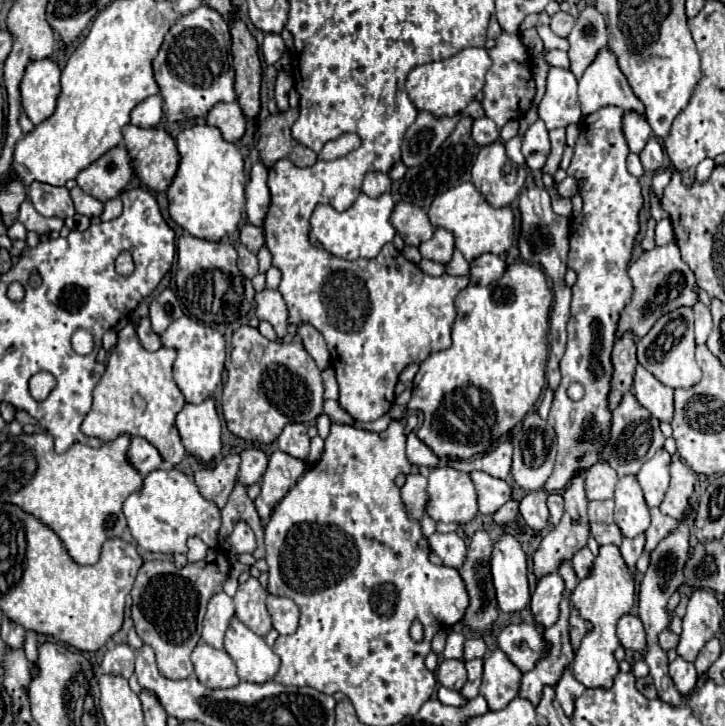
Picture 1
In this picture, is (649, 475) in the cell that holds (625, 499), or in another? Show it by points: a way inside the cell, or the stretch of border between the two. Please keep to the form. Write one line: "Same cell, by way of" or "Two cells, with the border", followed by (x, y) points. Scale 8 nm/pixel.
Two cells, with the border (635, 475), (636, 480), (639, 482), (640, 488), (642, 489), (644, 500), (646, 501), (646, 504), (649, 506), (649, 508)

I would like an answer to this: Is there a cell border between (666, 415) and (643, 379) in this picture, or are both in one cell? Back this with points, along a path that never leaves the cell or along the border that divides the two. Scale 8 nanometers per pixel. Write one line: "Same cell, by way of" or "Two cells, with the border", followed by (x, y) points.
Same cell, by way of (664, 415)

